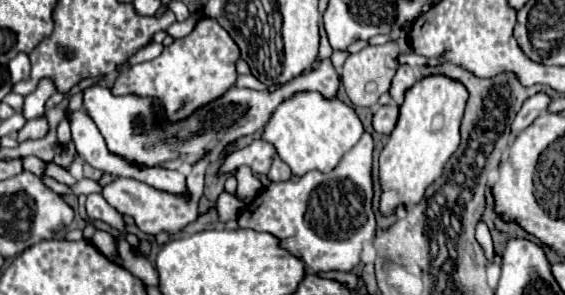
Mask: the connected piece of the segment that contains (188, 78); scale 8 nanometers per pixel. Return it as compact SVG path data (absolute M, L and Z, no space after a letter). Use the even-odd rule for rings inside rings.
M201 16L191 34L173 40L173 44L165 46L157 58L121 72L111 86L111 92L155 98L155 102L163 108L163 118L167 122L181 122L235 86L239 76L235 62L239 58L239 46L233 42L229 32L221 28L215 18Z

